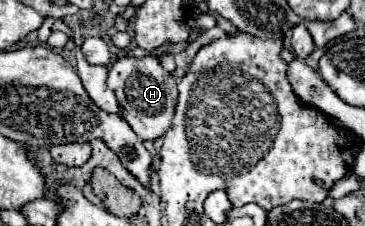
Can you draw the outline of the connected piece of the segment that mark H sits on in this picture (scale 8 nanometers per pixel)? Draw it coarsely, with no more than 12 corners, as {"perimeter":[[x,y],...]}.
{"perimeter":[[157,57],[109,67],[121,117],[139,139],[171,127],[177,81]]}

